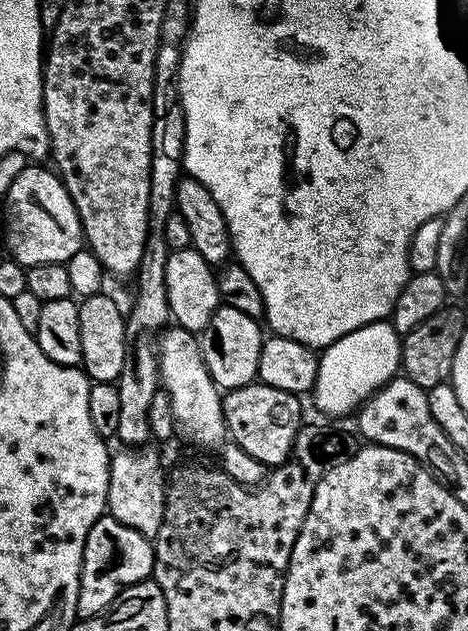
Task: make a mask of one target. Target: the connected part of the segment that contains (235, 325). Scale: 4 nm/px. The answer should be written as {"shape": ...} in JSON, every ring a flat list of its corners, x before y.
{"shape":[[219,305,213,312,209,324,201,332,199,351,205,360,205,368,220,391,236,390,256,381,259,376,259,361,263,347,264,331,260,323,245,316,238,308]]}

